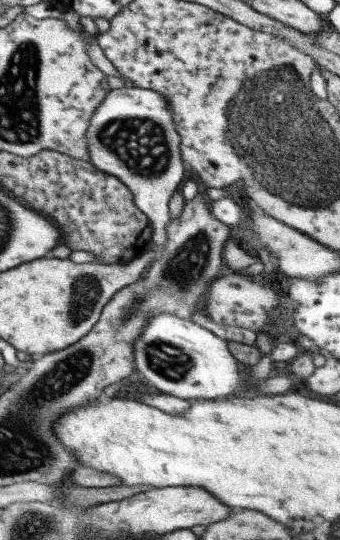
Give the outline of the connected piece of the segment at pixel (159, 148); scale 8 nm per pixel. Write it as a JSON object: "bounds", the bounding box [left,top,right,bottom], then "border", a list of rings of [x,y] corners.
{"bounds":[85,87,188,251],"border":[[[140,87],[111,89],[95,110],[85,137],[89,162],[120,179],[132,191],[135,205],[152,223],[155,250],[161,251],[168,240],[169,199],[176,189],[183,189],[183,181],[188,177],[170,101],[158,91]]]}

